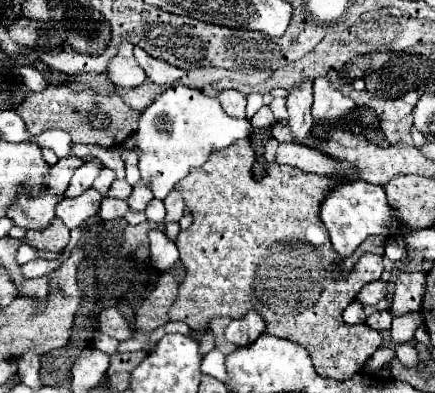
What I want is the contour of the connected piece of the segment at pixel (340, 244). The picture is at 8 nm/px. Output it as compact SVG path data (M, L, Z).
M342 180L338 184L334 184L324 200L320 202L318 208L318 216L324 224L324 228L330 234L330 242L336 250L336 254L340 256L340 260L346 260L348 256L354 254L354 250L368 238L374 234L380 236L394 236L398 234L398 228L392 226L394 220L394 212L390 210L390 204L386 200L384 188L364 182L364 180Z

